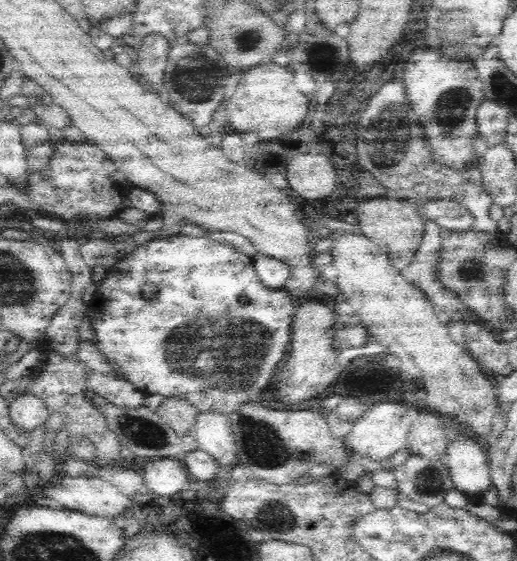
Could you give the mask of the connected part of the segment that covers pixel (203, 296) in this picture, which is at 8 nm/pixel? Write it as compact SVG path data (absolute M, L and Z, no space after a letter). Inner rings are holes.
M196 226L196 236L170 235L164 239L154 239L146 244L132 247L124 258L114 263L106 273L106 277L97 284L93 301L87 304L87 317L91 319L94 331L93 343L100 351L100 354L111 362L119 364L120 378L127 380L140 390L144 395L158 394L162 398L183 398L198 412L213 410L218 414L229 416L240 404L250 404L260 400L262 392L270 386L270 378L276 374L276 368L280 360L284 358L290 347L290 330L292 316L296 307L292 302L292 296L284 288L273 289L265 287L254 270L252 257L242 253L238 245L216 241L204 236L204 229ZM152 284L156 288L156 296L146 300L142 296L142 286Z

